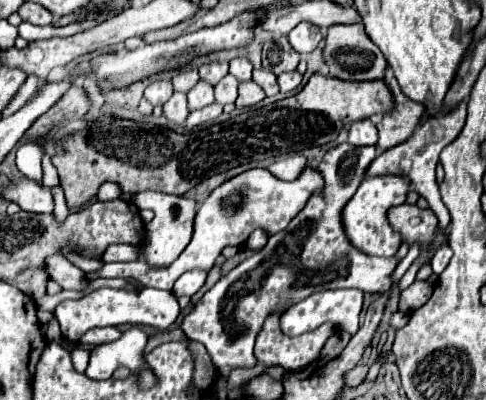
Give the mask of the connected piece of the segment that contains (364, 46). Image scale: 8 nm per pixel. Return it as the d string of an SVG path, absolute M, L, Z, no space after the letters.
M332 25L326 31L326 47L322 51L324 61L330 69L332 77L338 79L382 79L386 59L382 57L382 51L366 37L364 25Z

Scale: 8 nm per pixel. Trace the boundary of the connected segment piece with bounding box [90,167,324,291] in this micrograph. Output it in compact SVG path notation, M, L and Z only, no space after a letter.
M304 167L300 177L294 181L282 181L282 179L274 177L268 169L244 171L244 173L228 179L220 187L216 187L204 199L204 203L200 203L198 213L194 217L192 241L188 243L188 247L182 251L182 255L172 265L168 265L166 269L160 269L160 271L148 271L142 259L138 259L134 263L106 263L98 273L90 275L90 279L96 279L96 277L134 277L144 287L172 291L174 281L182 273L186 273L190 269L210 271L224 247L244 245L252 231L262 229L268 237L272 237L278 231L284 231L288 227L288 223L304 209L310 195L320 193L322 189L324 189L322 173L318 169L312 169L312 167Z

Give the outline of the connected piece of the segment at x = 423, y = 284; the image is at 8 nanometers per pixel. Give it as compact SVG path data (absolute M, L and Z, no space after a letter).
M414 281L402 295L398 303L398 311L408 315L410 311L422 307L432 295L432 283L430 281Z

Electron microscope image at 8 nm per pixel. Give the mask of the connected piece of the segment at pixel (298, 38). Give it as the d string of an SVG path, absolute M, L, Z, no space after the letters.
M298 23L290 33L288 33L288 41L290 45L298 51L298 53L310 53L318 47L318 43L322 41L322 33L318 27L314 27L312 23Z

